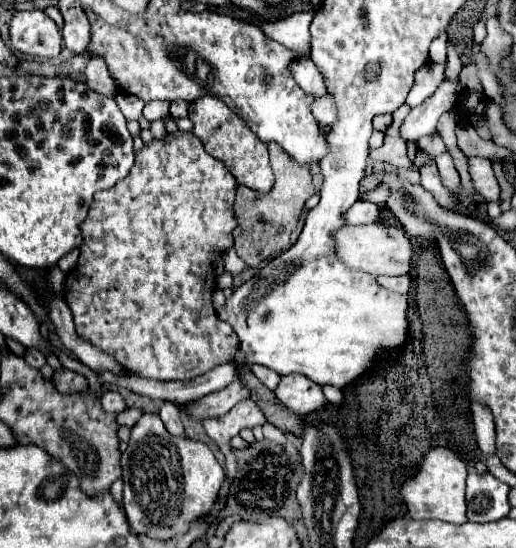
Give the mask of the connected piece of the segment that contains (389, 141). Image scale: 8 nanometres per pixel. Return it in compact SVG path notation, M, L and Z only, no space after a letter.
M406 103L394 111L394 123L386 131L384 145L380 149L370 149L370 159L372 161L390 163L394 167L412 167L414 165L408 159L408 155L406 155L406 143L400 139L400 133L398 133L398 127L400 127L402 119L408 115L408 111L410 111L410 107Z

